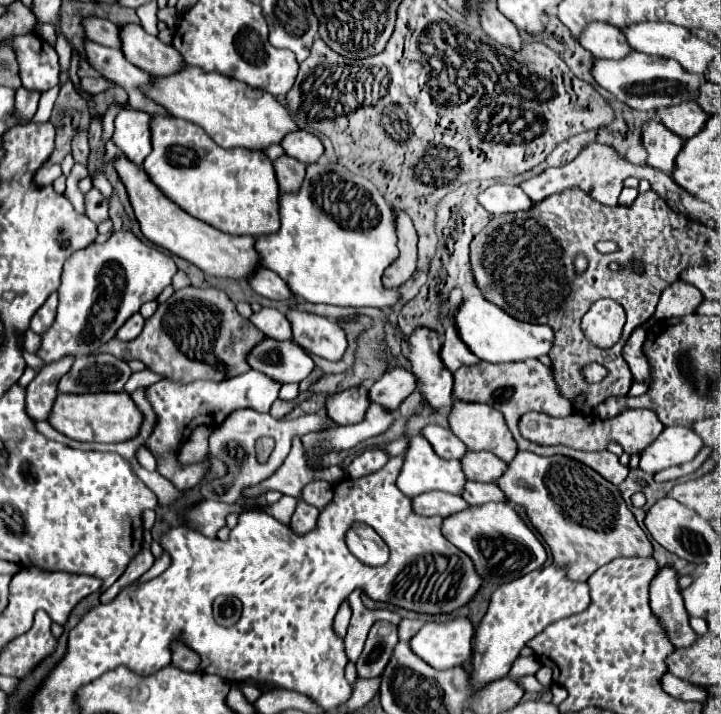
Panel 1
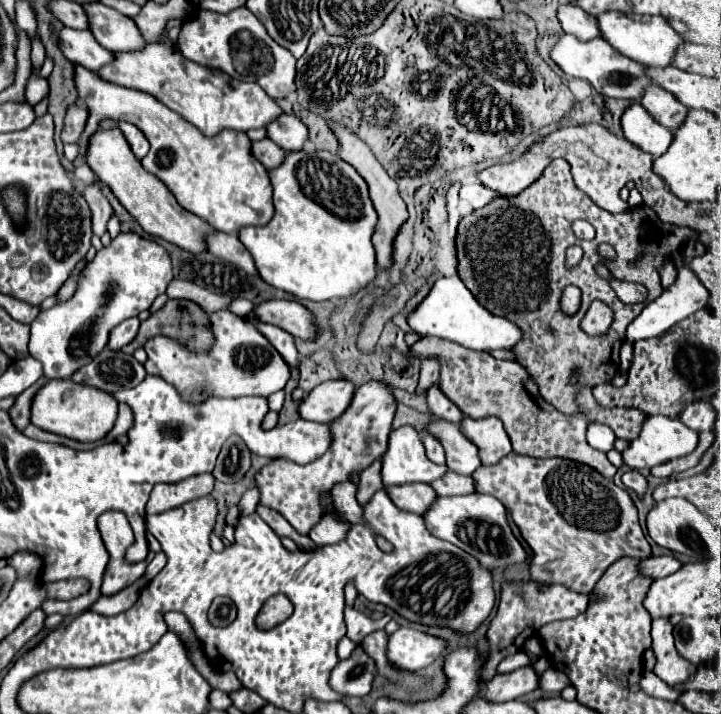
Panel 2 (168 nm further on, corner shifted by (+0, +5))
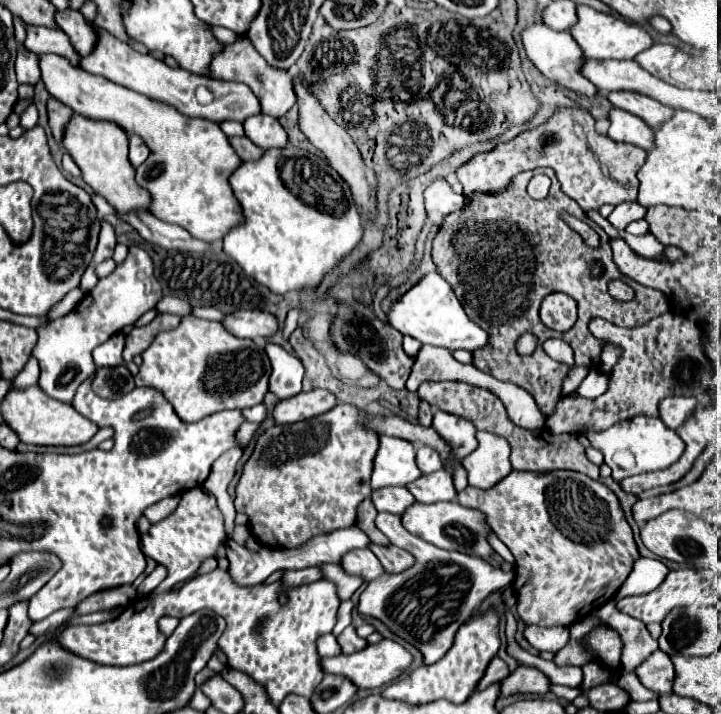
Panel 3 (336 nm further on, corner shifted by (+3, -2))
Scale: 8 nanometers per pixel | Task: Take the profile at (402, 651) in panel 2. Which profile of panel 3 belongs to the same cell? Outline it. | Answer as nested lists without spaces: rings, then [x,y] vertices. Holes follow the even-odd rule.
[[[382,639],[376,645],[368,645],[362,651],[356,651],[352,655],[338,655],[338,657],[326,657],[322,659],[322,669],[326,673],[336,673],[336,675],[344,675],[348,677],[356,687],[360,689],[374,689],[386,683],[392,683],[394,679],[398,679],[412,663],[412,653],[402,647],[400,643],[392,641],[392,639]]]

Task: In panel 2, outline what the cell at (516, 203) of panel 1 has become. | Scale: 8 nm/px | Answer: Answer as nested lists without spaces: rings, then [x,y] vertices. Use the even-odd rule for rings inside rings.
[[[471,182],[471,184],[461,186],[459,196],[461,196],[461,200],[463,200],[463,202],[469,202],[469,204],[477,210],[477,208],[483,208],[483,204],[491,202],[491,198],[501,196],[501,194],[491,192],[489,188],[483,188],[483,184],[479,184],[479,182]]]

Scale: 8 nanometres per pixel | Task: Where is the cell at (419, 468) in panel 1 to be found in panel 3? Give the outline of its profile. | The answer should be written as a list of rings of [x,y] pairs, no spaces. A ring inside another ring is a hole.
[[[380,437],[380,449],[374,459],[372,489],[402,485],[420,479],[422,473],[416,465],[416,449],[410,441],[398,437]]]

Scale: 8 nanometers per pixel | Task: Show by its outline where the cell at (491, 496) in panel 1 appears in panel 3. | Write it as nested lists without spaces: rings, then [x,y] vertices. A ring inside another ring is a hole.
[[[446,469],[420,477],[416,483],[408,485],[408,491],[420,503],[438,503],[438,501],[454,501],[456,499],[454,481]]]

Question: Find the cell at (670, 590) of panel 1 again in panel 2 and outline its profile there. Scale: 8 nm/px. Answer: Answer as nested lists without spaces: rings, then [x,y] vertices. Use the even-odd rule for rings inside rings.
[[[667,618],[653,620],[653,630],[651,630],[653,638],[651,650],[655,654],[653,672],[667,684],[679,684],[695,674],[695,666],[678,654],[671,632],[673,626],[667,622]]]

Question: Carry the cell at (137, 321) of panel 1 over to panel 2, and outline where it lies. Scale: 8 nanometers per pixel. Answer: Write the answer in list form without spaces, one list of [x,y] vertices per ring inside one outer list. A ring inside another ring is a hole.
[[[129,318],[129,320],[121,322],[119,326],[115,326],[111,330],[107,346],[111,350],[121,350],[125,344],[129,344],[137,336],[137,330],[139,330],[139,320],[137,318]]]

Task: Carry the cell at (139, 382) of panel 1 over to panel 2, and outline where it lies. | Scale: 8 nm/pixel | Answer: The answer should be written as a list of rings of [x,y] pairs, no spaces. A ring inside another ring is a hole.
[[[217,310],[209,316],[207,324],[213,332],[213,346],[205,352],[191,352],[185,344],[167,336],[155,336],[143,346],[147,352],[147,374],[161,376],[177,388],[183,400],[199,404],[211,396],[239,398],[239,396],[271,396],[281,390],[289,380],[289,368],[285,360],[271,348],[269,340],[247,320],[231,314],[229,310]]]

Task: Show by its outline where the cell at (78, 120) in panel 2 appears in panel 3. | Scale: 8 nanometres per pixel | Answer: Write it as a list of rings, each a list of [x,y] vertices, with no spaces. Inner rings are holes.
[[[58,99],[48,101],[48,123],[50,123],[52,135],[58,143],[62,143],[64,127],[68,125],[68,119],[72,119],[72,115],[74,115],[74,111],[70,107],[64,107],[64,103],[60,103]]]

